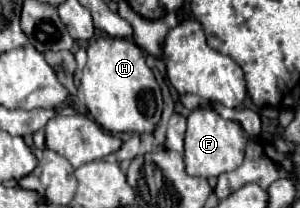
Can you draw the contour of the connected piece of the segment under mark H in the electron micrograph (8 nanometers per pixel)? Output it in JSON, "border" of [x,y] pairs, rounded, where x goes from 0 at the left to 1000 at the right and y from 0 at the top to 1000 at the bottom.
{"border":[[[330,178],[290,226],[290,313],[270,370],[270,438],[303,563],[363,639],[497,649],[523,620],[543,543],[537,428],[483,303],[477,236],[437,188]]]}

